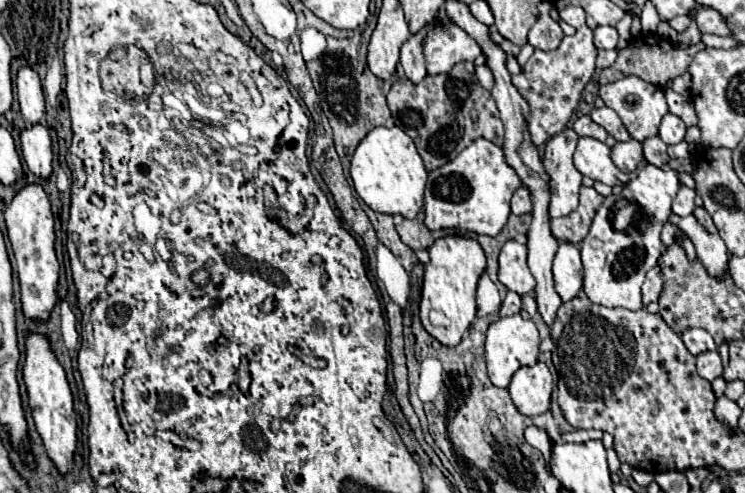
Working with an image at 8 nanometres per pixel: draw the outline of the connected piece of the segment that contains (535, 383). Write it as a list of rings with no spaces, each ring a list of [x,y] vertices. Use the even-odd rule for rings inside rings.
[[[545,363],[521,367],[513,375],[507,389],[519,413],[527,417],[535,417],[535,415],[549,411],[553,381],[551,381],[551,373]]]

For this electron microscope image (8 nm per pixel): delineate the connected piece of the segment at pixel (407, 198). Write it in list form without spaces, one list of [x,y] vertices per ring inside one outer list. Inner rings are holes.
[[[375,127],[361,139],[351,159],[351,177],[357,195],[377,213],[413,219],[423,207],[427,171],[415,143],[399,127]]]

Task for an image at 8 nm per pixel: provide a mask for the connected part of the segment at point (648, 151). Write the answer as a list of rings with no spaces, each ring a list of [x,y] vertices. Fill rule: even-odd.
[[[649,137],[647,141],[643,141],[643,153],[645,153],[647,163],[657,165],[657,167],[663,167],[671,161],[667,155],[667,145],[663,145],[659,137]]]

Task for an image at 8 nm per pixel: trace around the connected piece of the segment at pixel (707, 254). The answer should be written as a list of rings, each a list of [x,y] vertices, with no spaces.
[[[671,215],[669,221],[679,225],[683,229],[683,233],[693,241],[693,245],[697,249],[697,257],[703,261],[705,269],[711,275],[721,277],[727,267],[729,253],[727,253],[723,239],[719,237],[719,233],[709,233],[693,215],[689,215],[689,217]]]

